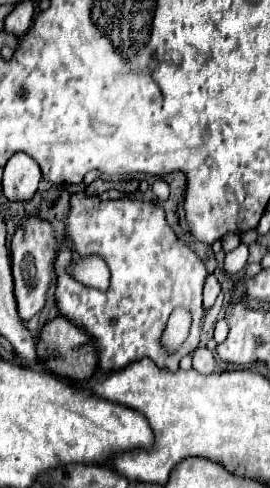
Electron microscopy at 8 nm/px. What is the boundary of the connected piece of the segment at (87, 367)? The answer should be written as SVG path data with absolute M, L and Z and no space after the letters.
M57 316L53 320L49 320L39 336L39 356L43 356L47 360L47 368L59 376L71 378L71 380L87 380L95 374L97 370L97 346L93 342L93 338L81 330L79 326L75 326L69 318L65 316Z

